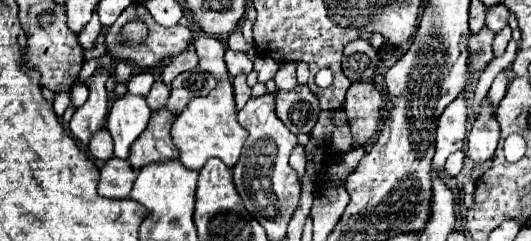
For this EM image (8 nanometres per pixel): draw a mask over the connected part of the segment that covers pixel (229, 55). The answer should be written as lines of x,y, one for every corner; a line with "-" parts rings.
228,48
224,60
226,60
226,66
228,66
230,78
234,78
238,74
248,74
252,70
252,60
248,60
244,56
244,52
234,52
234,50

